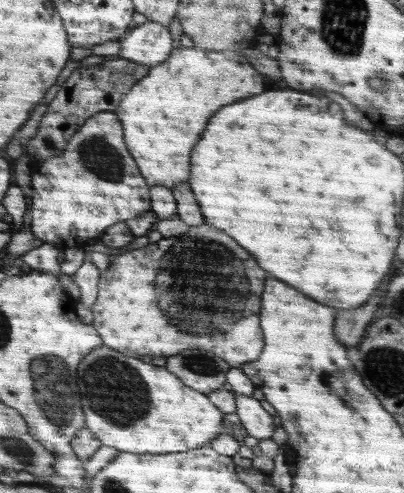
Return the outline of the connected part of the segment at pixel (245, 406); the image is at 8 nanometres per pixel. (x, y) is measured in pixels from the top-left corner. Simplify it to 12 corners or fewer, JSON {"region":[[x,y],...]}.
{"region":[[238,394],[237,414],[247,434],[259,441],[276,428],[252,395]]}

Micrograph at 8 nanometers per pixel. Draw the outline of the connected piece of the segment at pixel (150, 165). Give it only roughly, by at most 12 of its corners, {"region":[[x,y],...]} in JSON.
{"region":[[178,48],[115,110],[148,184],[190,180],[220,108],[262,94],[240,50]]}

